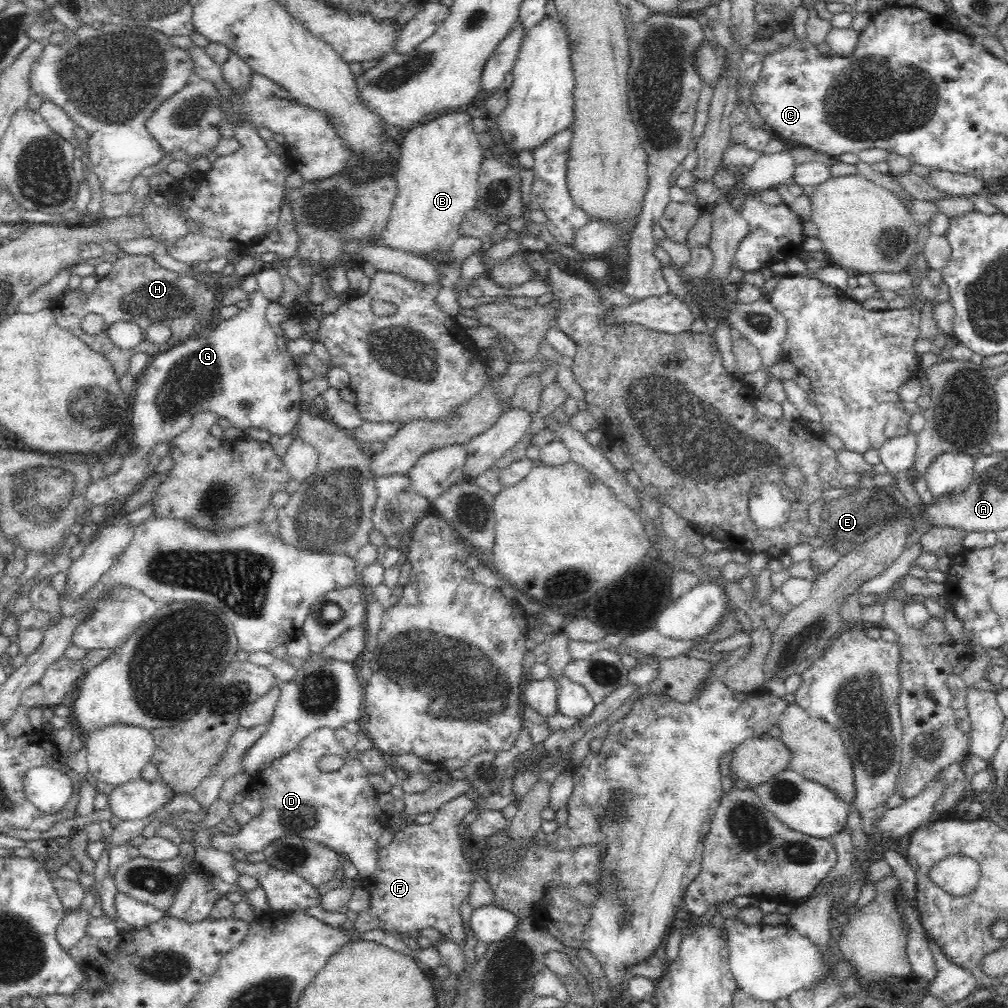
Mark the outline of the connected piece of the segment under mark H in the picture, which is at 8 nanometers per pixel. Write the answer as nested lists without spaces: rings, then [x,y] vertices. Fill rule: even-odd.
[[[120,255],[113,263],[113,267],[106,276],[98,280],[98,285],[89,297],[85,296],[82,288],[72,290],[64,289],[52,302],[50,309],[55,314],[58,326],[67,328],[69,320],[76,324],[87,314],[98,314],[104,320],[104,330],[100,334],[86,334],[86,332],[70,332],[85,342],[92,350],[103,354],[116,373],[116,379],[120,380],[125,370],[129,368],[130,357],[138,352],[144,352],[153,356],[183,342],[190,341],[207,329],[217,325],[216,313],[219,308],[219,296],[217,291],[210,289],[194,276],[184,273],[177,274],[158,265],[148,255]],[[113,322],[135,322],[142,329],[143,338],[138,346],[130,350],[118,348],[108,336],[107,328]],[[153,322],[162,323],[172,329],[172,336],[161,345],[152,344],[146,337],[147,326]]]

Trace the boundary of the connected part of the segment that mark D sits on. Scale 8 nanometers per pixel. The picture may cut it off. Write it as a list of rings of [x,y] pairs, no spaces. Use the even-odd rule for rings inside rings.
[[[328,727],[314,730],[294,750],[256,773],[260,776],[264,812],[241,825],[238,834],[211,834],[211,846],[230,854],[240,849],[248,855],[262,851],[278,838],[299,836],[327,846],[339,855],[345,854],[362,878],[372,876],[378,862],[378,839],[387,826],[386,813],[378,805],[378,793],[368,781],[370,773],[362,762],[348,757],[349,750],[340,744],[334,730]],[[328,755],[342,757],[346,762],[336,772],[320,771],[317,762]]]

